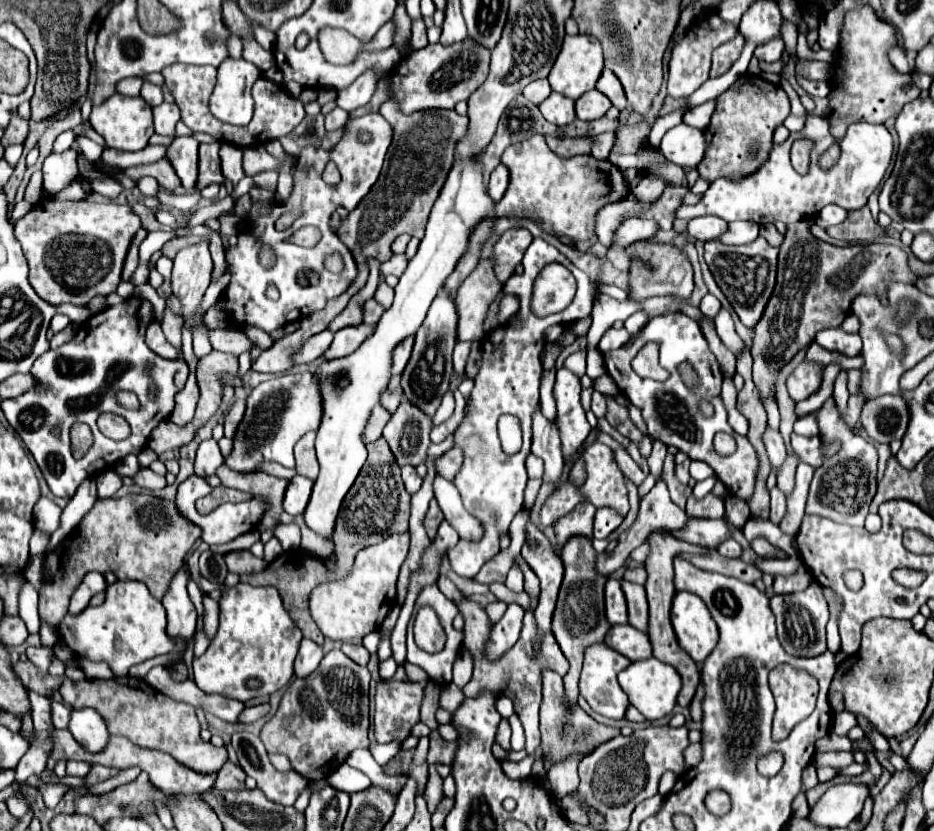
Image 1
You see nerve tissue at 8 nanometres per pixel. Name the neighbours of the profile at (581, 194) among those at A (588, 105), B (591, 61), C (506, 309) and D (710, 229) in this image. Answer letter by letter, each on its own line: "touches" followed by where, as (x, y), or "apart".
A: apart
B: apart
C: apart
D: apart

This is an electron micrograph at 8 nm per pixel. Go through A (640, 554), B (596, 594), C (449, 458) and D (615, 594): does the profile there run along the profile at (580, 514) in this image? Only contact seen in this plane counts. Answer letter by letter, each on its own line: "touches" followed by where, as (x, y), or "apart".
A: apart
B: touches (575, 538)
C: apart
D: apart

